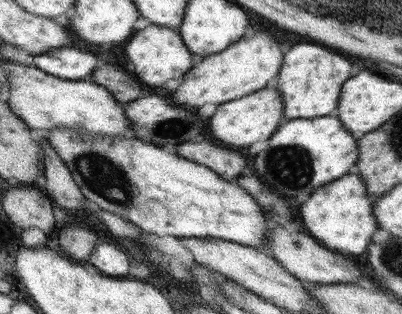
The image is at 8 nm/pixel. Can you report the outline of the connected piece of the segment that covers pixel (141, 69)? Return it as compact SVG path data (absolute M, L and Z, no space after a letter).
M150 24L146 29L137 30L134 39L130 39L130 43L126 43L124 47L124 57L128 63L134 65L132 73L143 85L162 85L170 79L184 77L192 67L192 55L193 52L186 47L178 28L156 27L154 24Z

